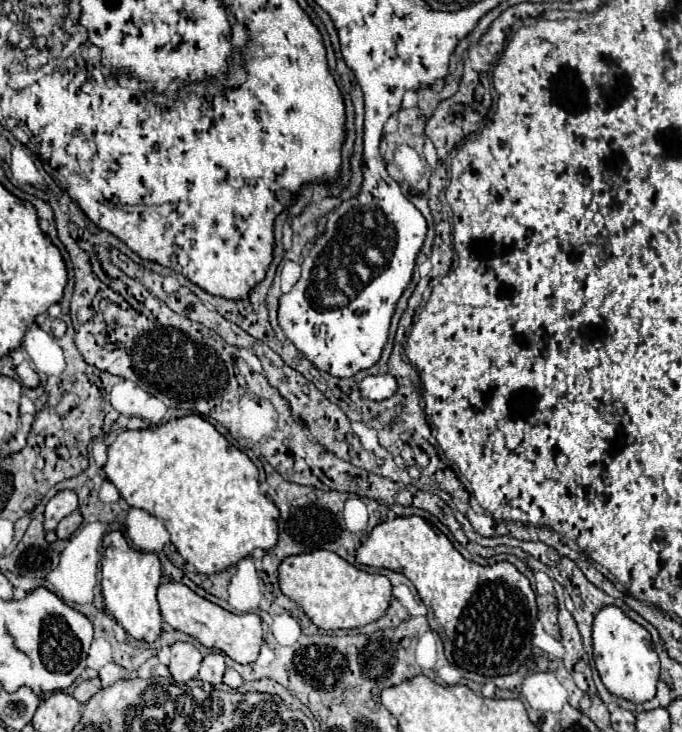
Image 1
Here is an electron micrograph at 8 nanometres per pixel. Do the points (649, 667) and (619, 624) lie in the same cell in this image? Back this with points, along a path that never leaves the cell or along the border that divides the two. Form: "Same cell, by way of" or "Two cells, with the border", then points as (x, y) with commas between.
Same cell, by way of (625, 649)

